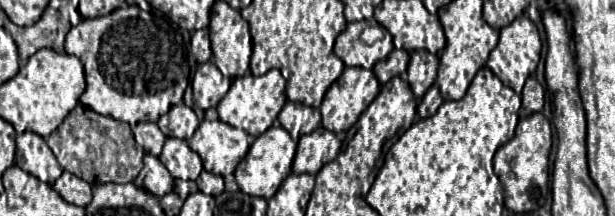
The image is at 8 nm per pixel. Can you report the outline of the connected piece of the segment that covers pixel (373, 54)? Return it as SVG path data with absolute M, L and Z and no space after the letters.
M366 20L362 22L352 22L346 24L344 32L340 32L340 36L336 38L334 44L334 54L346 64L346 66L360 66L360 68L372 68L378 60L384 60L392 50L392 36L388 32L384 32L382 40L376 40L374 44L364 44L360 40L362 30L368 26Z

